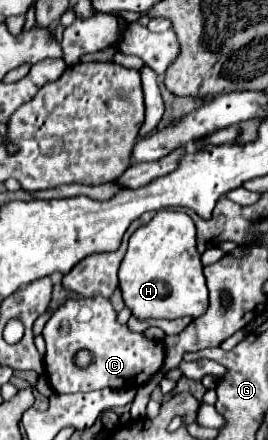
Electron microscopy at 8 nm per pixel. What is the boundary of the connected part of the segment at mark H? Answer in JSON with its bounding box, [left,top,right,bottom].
[118,210,210,320]

